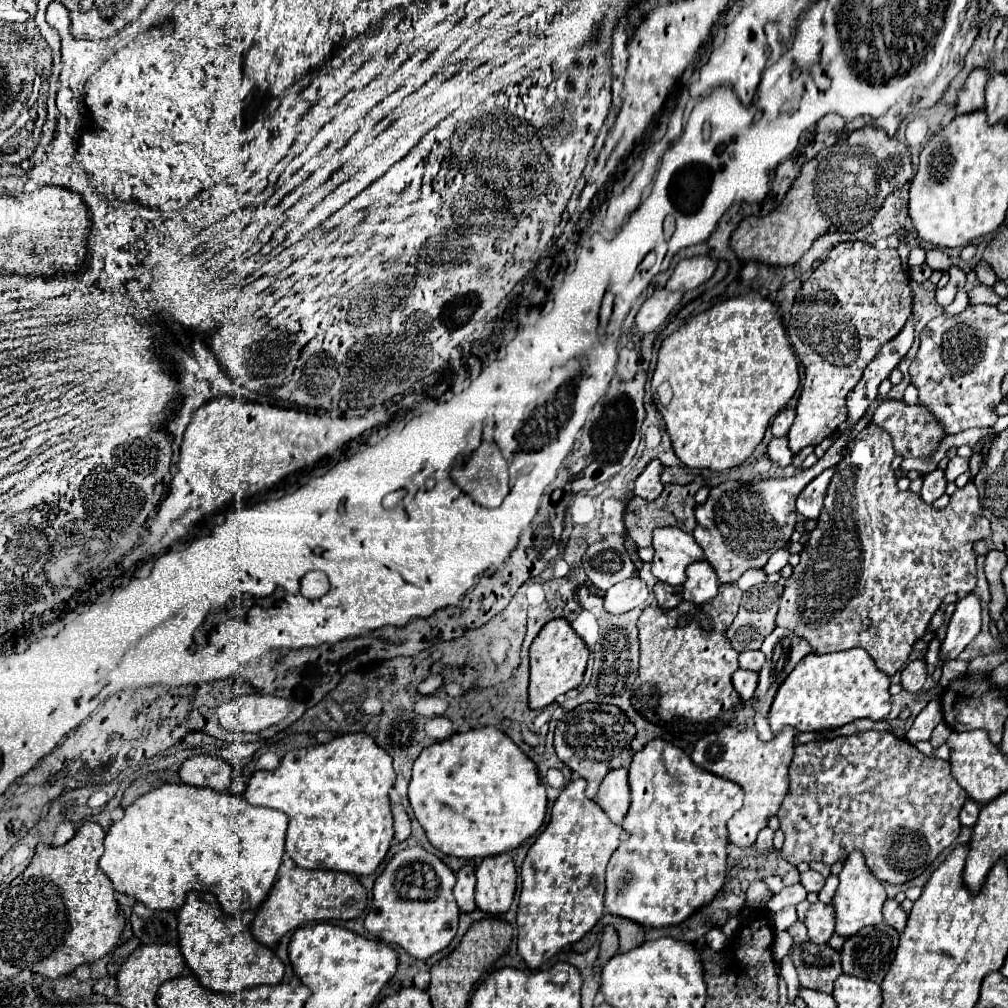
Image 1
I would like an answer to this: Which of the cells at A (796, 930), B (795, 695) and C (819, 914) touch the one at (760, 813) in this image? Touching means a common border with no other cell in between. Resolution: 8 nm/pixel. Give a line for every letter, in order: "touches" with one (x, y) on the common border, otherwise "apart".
A: apart
B: touches (786, 726)
C: apart

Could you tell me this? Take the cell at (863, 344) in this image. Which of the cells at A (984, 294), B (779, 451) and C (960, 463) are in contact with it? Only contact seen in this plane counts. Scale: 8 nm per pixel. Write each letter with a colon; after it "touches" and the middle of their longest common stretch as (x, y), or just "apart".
A: apart
B: touches (788, 446)
C: apart

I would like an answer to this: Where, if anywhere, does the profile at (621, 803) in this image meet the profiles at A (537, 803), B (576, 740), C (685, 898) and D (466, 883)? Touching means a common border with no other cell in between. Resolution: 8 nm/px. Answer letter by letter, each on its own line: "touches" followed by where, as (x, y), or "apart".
A: apart
B: touches (604, 778)
C: touches (630, 797)
D: apart

